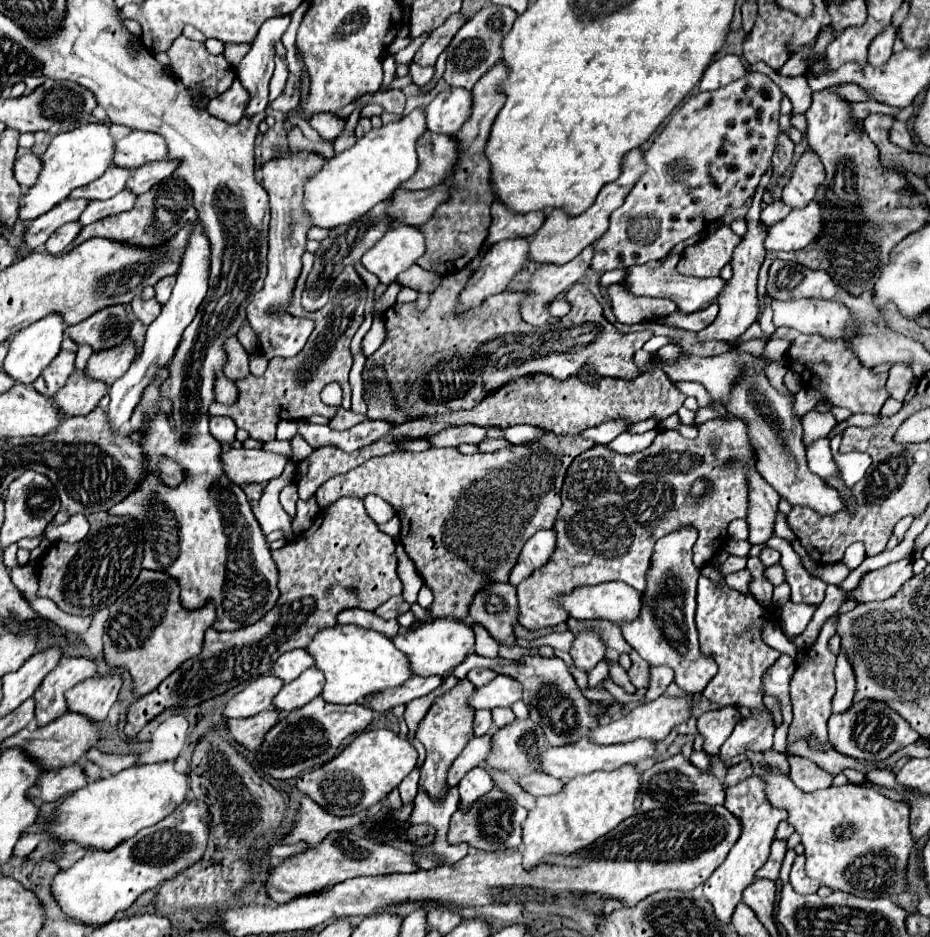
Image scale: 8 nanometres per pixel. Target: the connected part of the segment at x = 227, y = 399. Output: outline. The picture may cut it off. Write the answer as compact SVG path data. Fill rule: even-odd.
M219 372L215 378L215 400L223 402L223 404L233 404L235 398L237 398L235 384L231 380L227 380L223 372Z

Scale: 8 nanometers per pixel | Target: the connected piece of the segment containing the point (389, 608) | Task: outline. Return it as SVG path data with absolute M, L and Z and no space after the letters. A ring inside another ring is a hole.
M391 598L387 602L383 602L379 608L375 608L375 614L381 616L383 620L391 620L391 618L397 618L405 612L409 612L409 604L403 600L403 598Z

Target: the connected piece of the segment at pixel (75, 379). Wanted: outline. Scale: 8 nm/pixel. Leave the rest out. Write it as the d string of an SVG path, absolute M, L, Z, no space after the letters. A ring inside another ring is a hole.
M73 372L63 388L51 396L55 408L61 416L85 416L89 414L99 400L107 394L103 382L89 380L83 372Z

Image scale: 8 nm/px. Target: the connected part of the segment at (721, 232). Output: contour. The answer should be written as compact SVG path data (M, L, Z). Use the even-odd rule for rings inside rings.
M721 226L705 240L687 246L681 254L677 270L683 276L709 278L719 276L737 246L737 234L729 226Z

